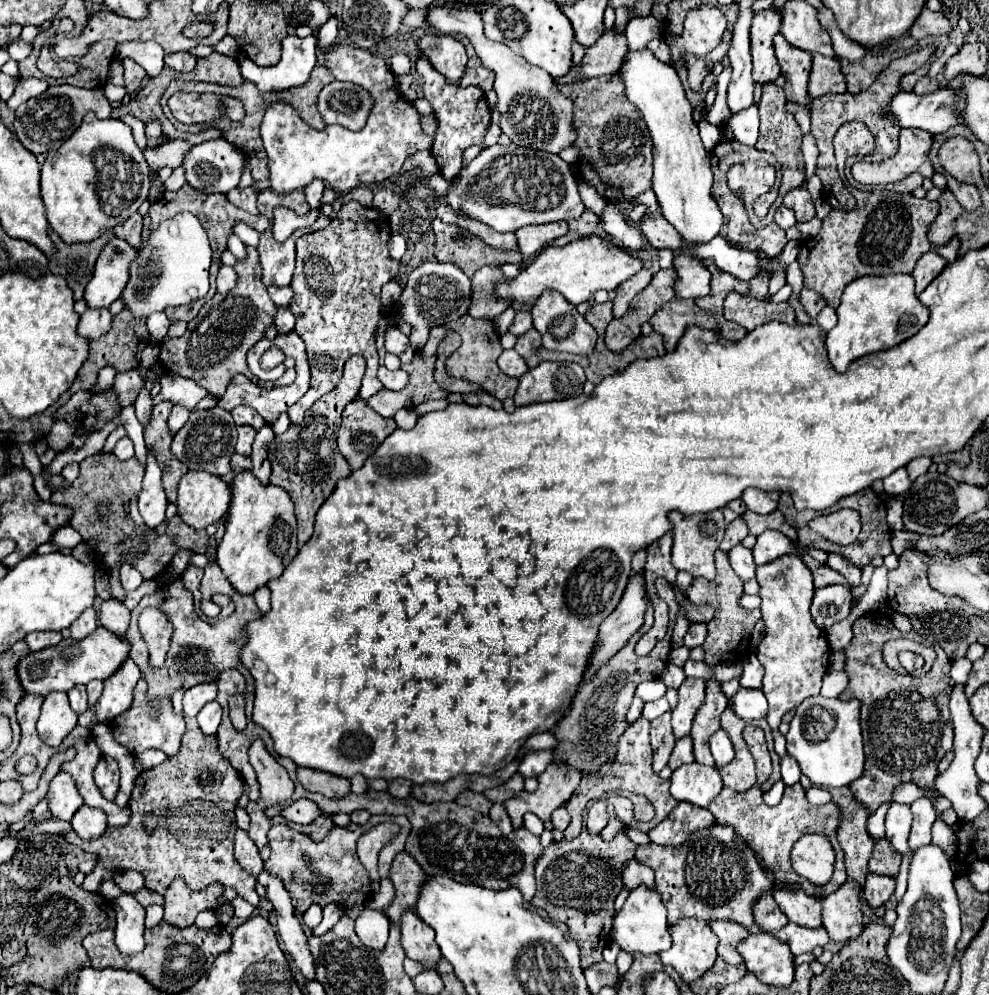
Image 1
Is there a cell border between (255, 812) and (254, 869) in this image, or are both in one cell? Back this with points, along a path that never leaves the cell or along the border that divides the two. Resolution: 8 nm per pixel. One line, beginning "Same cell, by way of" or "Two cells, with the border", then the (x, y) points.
Two cells, with the border (248, 831), (248, 836), (256, 845), (256, 848), (258, 848), (258, 852), (260, 853), (262, 860), (264, 861)

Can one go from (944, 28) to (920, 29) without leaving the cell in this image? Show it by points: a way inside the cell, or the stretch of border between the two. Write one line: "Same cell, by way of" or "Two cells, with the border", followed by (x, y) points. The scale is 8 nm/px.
Same cell, by way of (932, 27)

